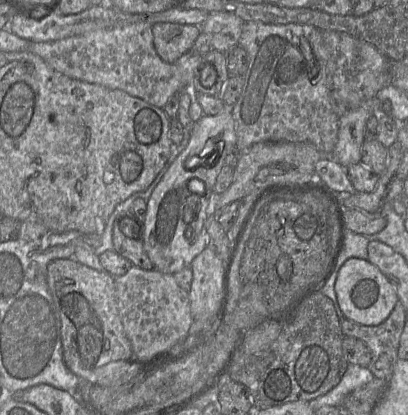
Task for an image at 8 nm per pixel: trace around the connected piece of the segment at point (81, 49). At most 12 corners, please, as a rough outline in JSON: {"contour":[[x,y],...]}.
{"contour":[[138,22],[26,51],[69,78],[162,109],[185,89],[152,25]]}

